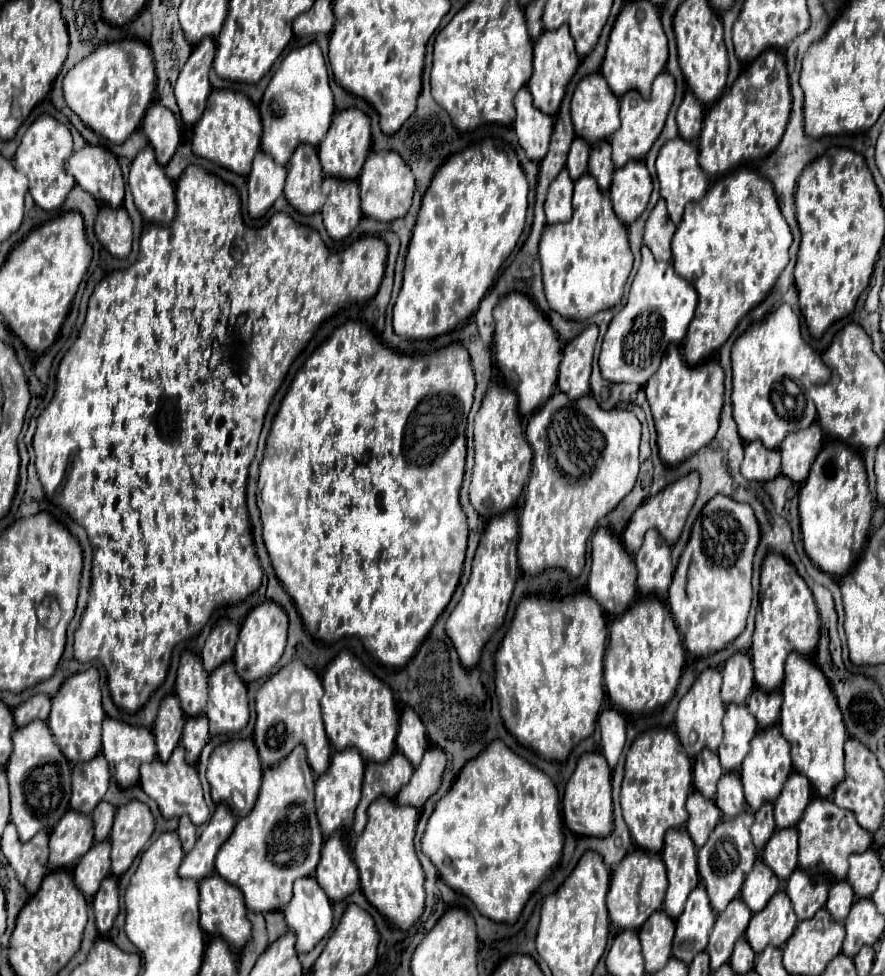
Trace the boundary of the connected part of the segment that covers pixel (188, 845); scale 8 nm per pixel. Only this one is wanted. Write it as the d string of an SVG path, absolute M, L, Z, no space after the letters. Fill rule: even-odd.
M181 816L181 818L179 818L177 834L179 834L181 842L183 842L183 850L189 852L189 850L193 848L195 840L197 840L197 828L195 828L195 824L189 820L189 816Z

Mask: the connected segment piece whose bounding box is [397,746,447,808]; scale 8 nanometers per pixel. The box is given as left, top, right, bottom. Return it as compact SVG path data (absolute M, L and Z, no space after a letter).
M431 746L429 752L425 752L425 756L421 758L421 764L415 766L409 784L405 784L405 788L399 790L397 804L423 808L427 798L437 792L445 764L447 764L445 752L441 752L441 748Z

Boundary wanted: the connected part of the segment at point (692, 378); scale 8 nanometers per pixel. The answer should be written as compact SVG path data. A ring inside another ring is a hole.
M675 344L667 348L659 370L645 384L645 394L657 428L659 458L663 464L677 466L713 440L723 406L723 378L725 374L717 360L687 366Z

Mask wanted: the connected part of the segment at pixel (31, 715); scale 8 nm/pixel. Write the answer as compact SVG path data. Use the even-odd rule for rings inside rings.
M35 694L27 702L21 702L13 714L15 714L15 726L25 726L31 720L47 720L51 708L51 698L47 694Z

